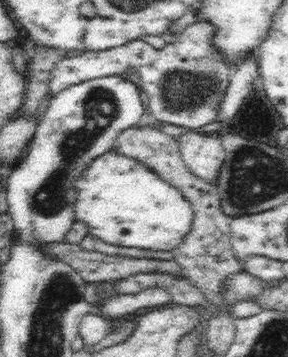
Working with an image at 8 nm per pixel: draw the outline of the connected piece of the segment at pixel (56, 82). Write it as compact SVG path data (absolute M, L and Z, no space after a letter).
M198 21L187 27L173 43L166 43L161 49L136 39L111 49L86 51L81 55L60 58L52 70L48 95L54 98L58 92L72 84L79 84L91 78L123 76L132 70L138 75L140 90L148 96L148 114L154 116L157 122L197 130L217 120L217 110L230 84L232 64L227 64L223 58L224 54L211 43L213 36L216 36L216 27L208 22Z

